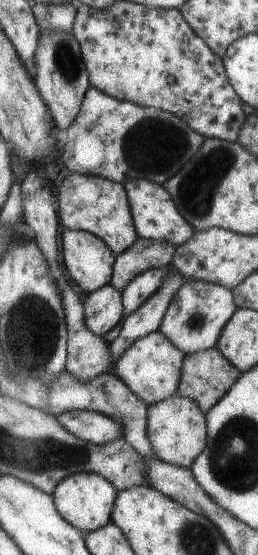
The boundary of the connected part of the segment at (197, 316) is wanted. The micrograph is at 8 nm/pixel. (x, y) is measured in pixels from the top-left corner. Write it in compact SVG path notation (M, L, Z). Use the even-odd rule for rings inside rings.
M184 280L182 286L174 292L170 298L170 304L164 312L164 318L158 326L158 330L178 348L184 352L184 356L196 354L196 352L206 352L216 348L216 342L222 334L222 328L228 324L232 314L238 310L234 304L232 290L204 282L204 280Z

